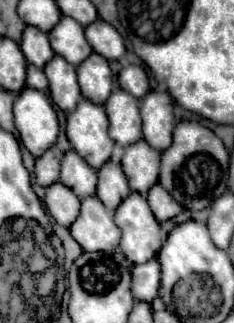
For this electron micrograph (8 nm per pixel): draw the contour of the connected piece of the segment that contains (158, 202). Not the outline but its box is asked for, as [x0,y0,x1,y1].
[148,184,182,222]

